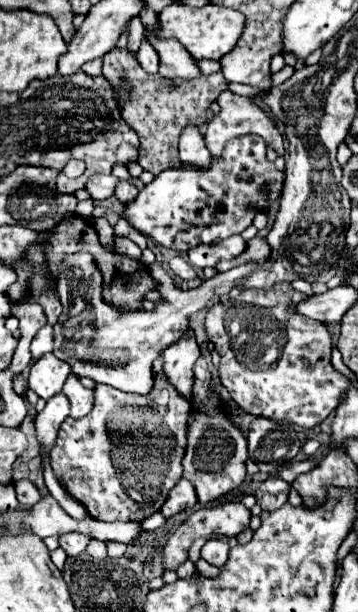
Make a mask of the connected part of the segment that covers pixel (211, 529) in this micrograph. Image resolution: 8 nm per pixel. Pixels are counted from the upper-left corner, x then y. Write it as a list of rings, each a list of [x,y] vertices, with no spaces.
[[[225,502],[215,508],[201,508],[193,512],[169,538],[167,546],[163,548],[163,566],[165,570],[177,570],[187,560],[187,550],[197,538],[233,538],[249,528],[251,512],[241,502]]]

